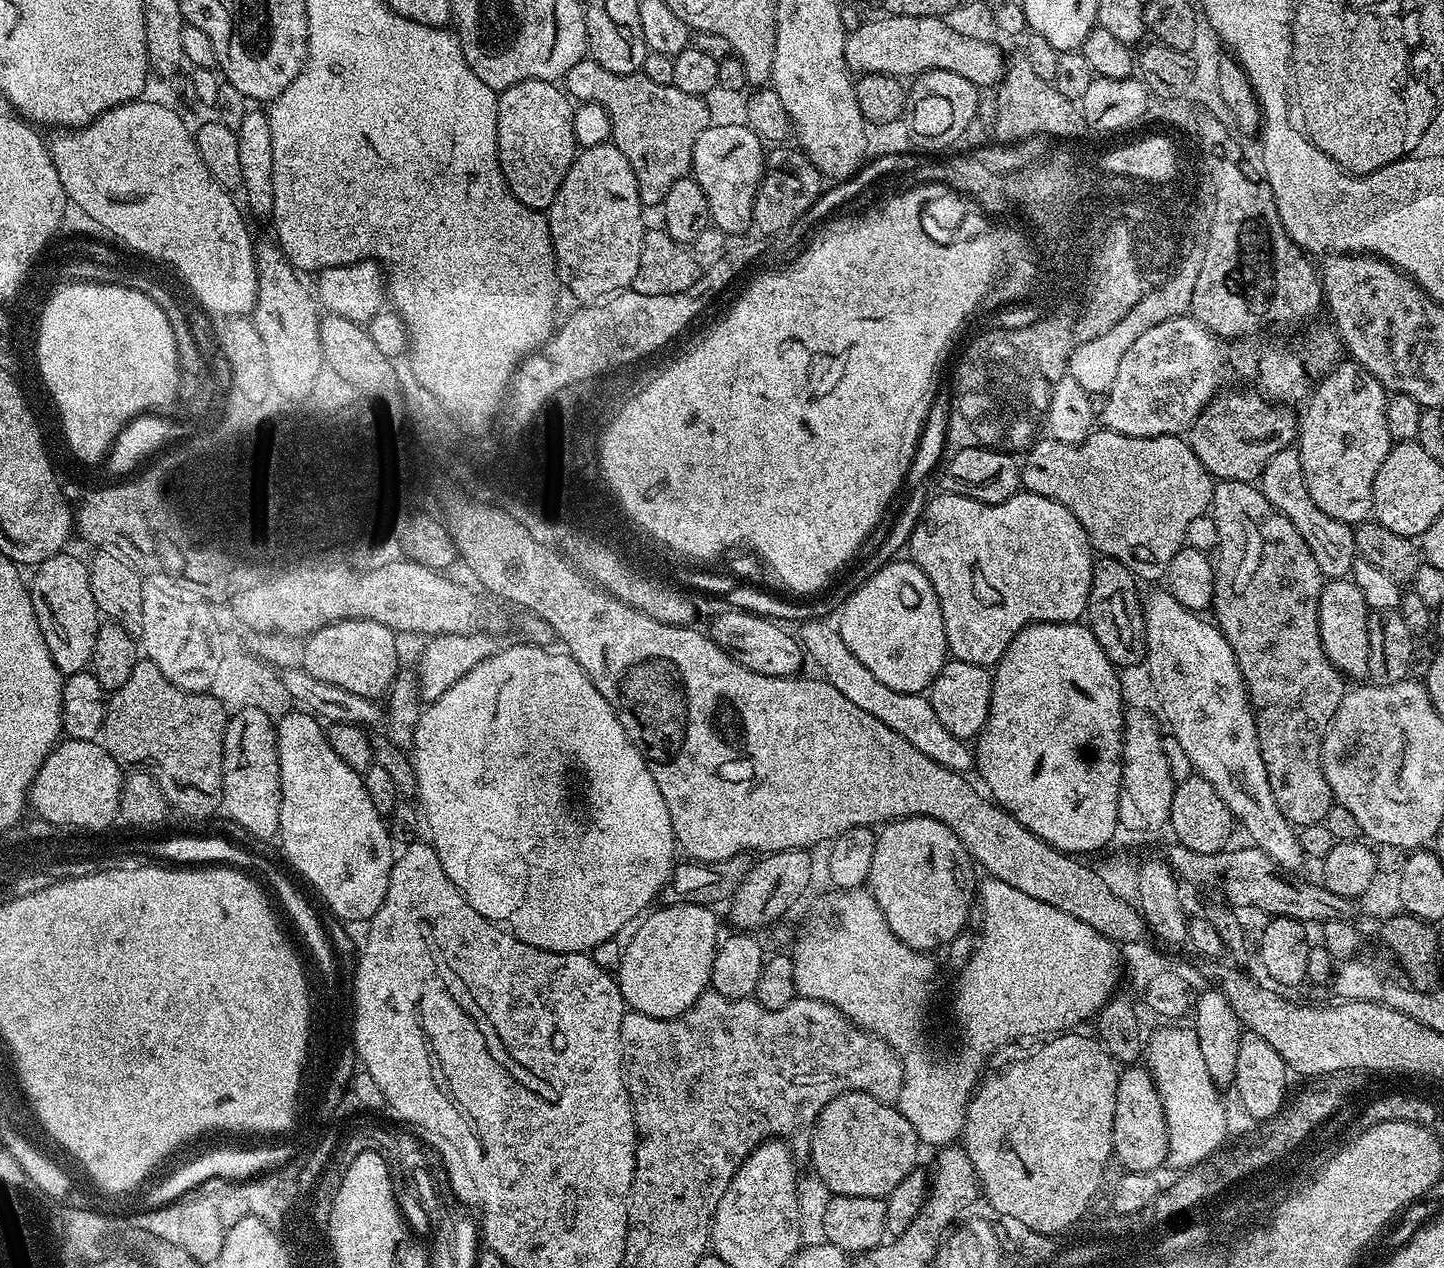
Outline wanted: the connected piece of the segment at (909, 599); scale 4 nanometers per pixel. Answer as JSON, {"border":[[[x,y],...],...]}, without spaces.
{"border":[[[896,558],[882,565],[873,576],[853,591],[844,603],[845,609],[838,622],[838,629],[843,642],[850,648],[850,653],[883,685],[896,691],[923,693],[931,689],[934,678],[942,670],[950,653],[938,594],[934,594],[934,586],[930,578],[926,578],[924,571],[912,563],[911,559],[903,559]]]}

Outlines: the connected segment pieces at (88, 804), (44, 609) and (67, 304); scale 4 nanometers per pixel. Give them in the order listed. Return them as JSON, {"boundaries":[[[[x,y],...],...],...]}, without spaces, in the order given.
{"boundaries":[[[[61,739],[42,762],[38,773],[41,775],[35,789],[36,807],[40,808],[40,812],[48,816],[48,819],[88,824],[88,827],[100,827],[108,820],[117,823],[122,769],[119,762],[106,751],[103,743],[96,740]]],[[[68,555],[46,558],[41,564],[35,565],[33,572],[36,573],[32,580],[30,576],[34,614],[56,616],[60,638],[56,638],[56,634],[48,634],[48,641],[56,656],[54,666],[58,666],[60,675],[65,678],[73,676],[75,672],[83,672],[91,665],[94,642],[102,623],[102,617],[96,610],[94,595],[91,594],[87,563],[76,556]]],[[[108,282],[104,288],[68,288],[61,290],[60,296],[52,299],[52,304],[48,307],[48,318],[44,323],[44,332],[40,332],[40,364],[44,364],[44,372],[46,378],[52,384],[52,391],[49,397],[57,397],[60,400],[60,413],[62,416],[58,419],[59,426],[64,427],[64,444],[67,451],[77,461],[84,464],[96,464],[105,459],[109,455],[112,444],[118,438],[119,432],[127,424],[133,423],[143,412],[148,412],[151,408],[164,408],[168,403],[177,399],[177,388],[180,380],[179,356],[178,350],[175,349],[174,333],[167,322],[166,314],[154,304],[154,302],[146,294],[138,291],[138,289],[129,288],[123,283],[115,284]]]]}

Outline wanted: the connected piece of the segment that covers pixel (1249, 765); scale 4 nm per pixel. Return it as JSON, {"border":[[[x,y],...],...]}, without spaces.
{"border":[[[1191,612],[1188,616],[1144,616],[1144,633],[1146,634],[1146,669],[1148,680],[1156,691],[1156,700],[1160,703],[1159,715],[1164,715],[1163,723],[1169,724],[1171,735],[1176,737],[1178,746],[1190,758],[1193,769],[1226,802],[1232,812],[1233,821],[1244,827],[1251,843],[1261,848],[1278,868],[1289,874],[1299,873],[1299,868],[1306,864],[1306,857],[1298,832],[1294,825],[1278,810],[1274,802],[1274,794],[1270,790],[1270,778],[1266,774],[1266,766],[1262,762],[1260,743],[1256,733],[1256,717],[1248,699],[1248,689],[1244,687],[1244,679],[1240,673],[1238,662],[1234,658],[1234,650],[1230,642],[1216,627],[1211,619],[1203,620],[1203,615]]]}

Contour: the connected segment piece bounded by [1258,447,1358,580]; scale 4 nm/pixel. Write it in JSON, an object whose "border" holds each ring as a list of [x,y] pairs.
{"border":[[[1295,447],[1283,448],[1266,462],[1260,471],[1258,487],[1264,496],[1285,516],[1294,522],[1294,530],[1302,534],[1306,546],[1310,546],[1310,554],[1314,554],[1314,562],[1318,562],[1318,570],[1328,580],[1343,580],[1351,573],[1352,563],[1358,559],[1356,551],[1356,533],[1353,525],[1338,522],[1338,518],[1330,518],[1318,510],[1314,498],[1310,498],[1310,490],[1306,490],[1306,478],[1302,474],[1302,458]]]}

